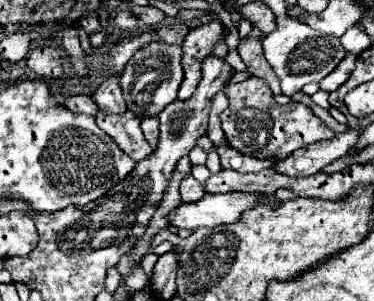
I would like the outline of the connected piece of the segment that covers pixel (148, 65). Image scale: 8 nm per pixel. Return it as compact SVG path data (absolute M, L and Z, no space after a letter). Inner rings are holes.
M149 42L145 48L137 50L135 56L125 66L123 74L119 76L127 108L133 110L139 118L145 118L145 116L157 116L167 104L177 100L177 92L183 82L181 58L183 58L181 46L165 42Z

